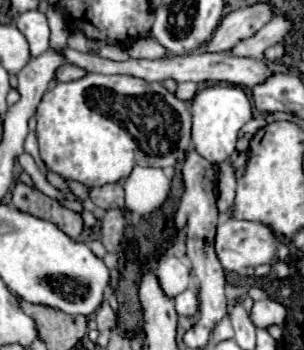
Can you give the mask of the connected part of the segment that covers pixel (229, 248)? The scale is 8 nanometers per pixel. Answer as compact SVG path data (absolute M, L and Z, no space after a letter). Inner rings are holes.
M228 218L218 224L218 234L216 234L216 254L222 262L222 266L230 272L240 272L242 268L248 266L262 266L270 264L272 258L278 254L278 238L276 232L264 224L264 222L248 222L248 220L234 220Z

